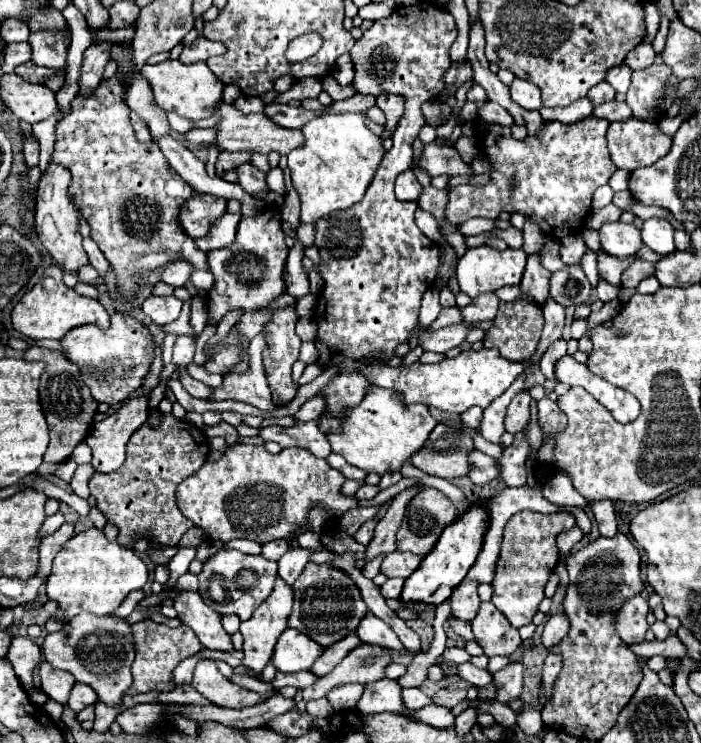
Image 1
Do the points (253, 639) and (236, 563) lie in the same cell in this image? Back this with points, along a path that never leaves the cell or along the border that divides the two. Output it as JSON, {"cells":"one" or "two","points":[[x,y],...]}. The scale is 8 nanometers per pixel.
{"cells":"two","points":[[241,621],[249,620],[254,610],[272,593],[273,583],[277,575]]}

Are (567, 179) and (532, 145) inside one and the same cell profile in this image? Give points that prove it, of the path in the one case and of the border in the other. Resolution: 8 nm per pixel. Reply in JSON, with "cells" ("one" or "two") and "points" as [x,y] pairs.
{"cells":"one","points":[[554,158]]}

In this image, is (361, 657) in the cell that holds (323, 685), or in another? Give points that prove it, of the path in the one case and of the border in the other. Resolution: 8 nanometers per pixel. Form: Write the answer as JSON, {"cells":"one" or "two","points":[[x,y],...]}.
{"cells":"one","points":[[343,672]]}

